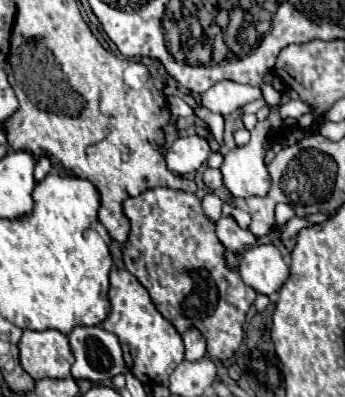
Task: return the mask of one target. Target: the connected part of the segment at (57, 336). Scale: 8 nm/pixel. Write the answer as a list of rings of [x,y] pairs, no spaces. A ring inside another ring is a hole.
[[[23,331],[19,341],[19,355],[23,369],[33,379],[65,379],[71,375],[73,353],[67,335],[61,331]]]

